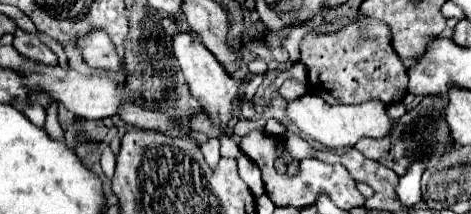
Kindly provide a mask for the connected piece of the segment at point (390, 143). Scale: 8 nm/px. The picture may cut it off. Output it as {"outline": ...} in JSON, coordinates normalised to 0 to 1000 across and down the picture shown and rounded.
{"outline":[[[921,449],[917,505],[909,505],[909,486],[896,477],[887,505],[862,523],[862,533],[849,551],[845,589],[837,598],[837,617],[832,617],[828,636],[807,645],[807,654],[769,645],[764,664],[752,673],[752,692],[764,701],[777,738],[798,748],[798,757],[815,766],[820,785],[837,794],[845,822],[854,822],[879,748],[909,738],[909,757],[921,766],[921,757],[934,748],[938,720],[960,682],[955,607],[951,607],[951,579],[947,579],[947,561],[943,561],[943,505],[947,505],[947,467]]]}

